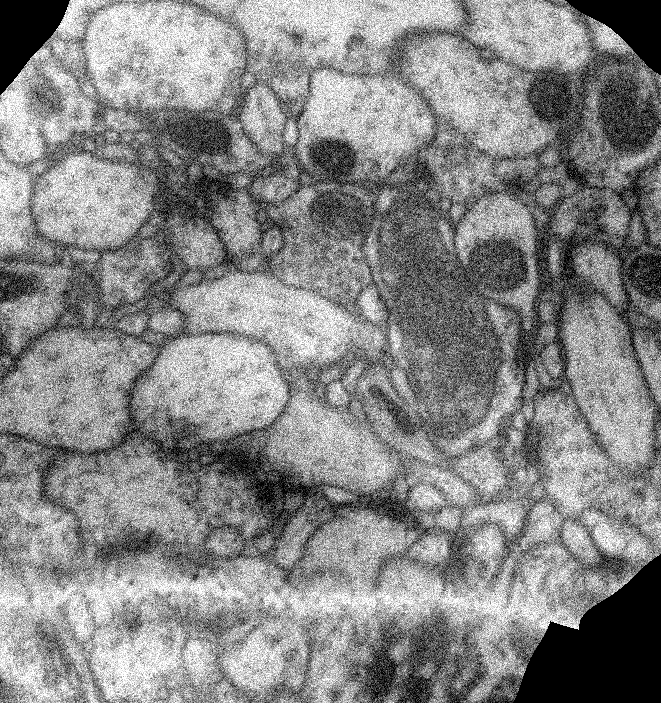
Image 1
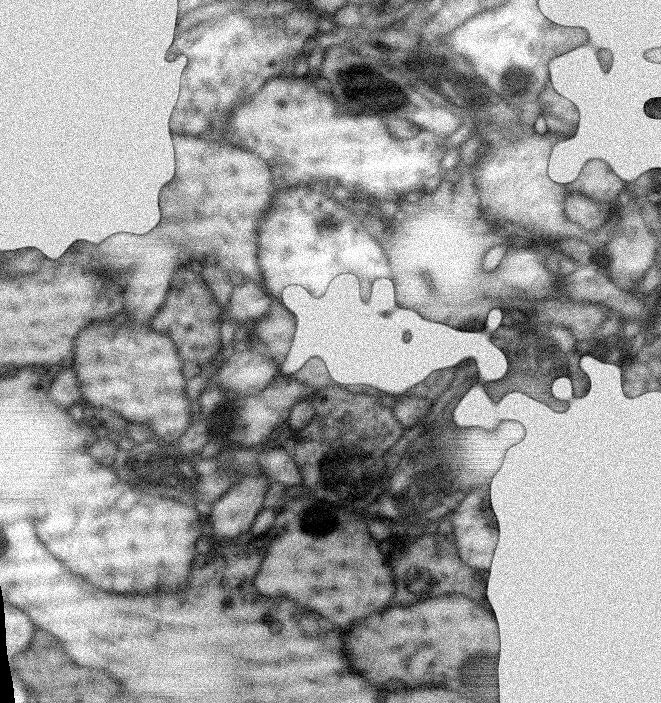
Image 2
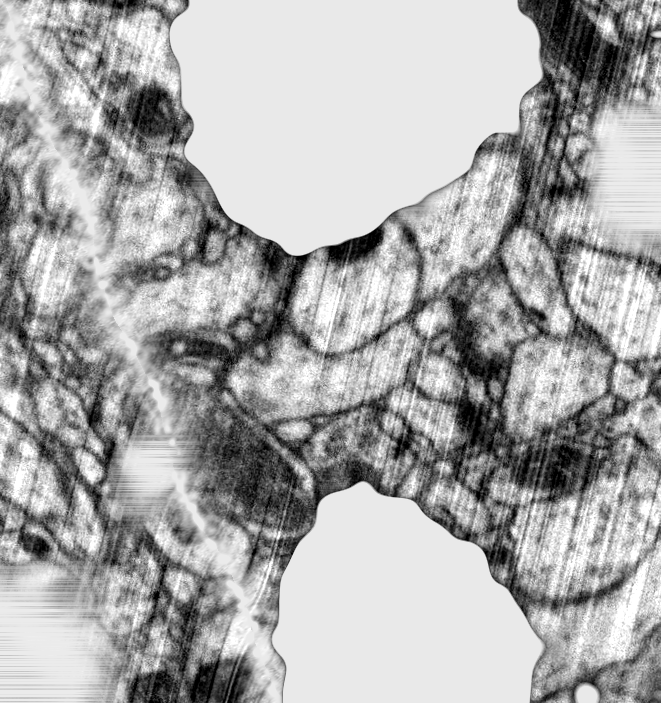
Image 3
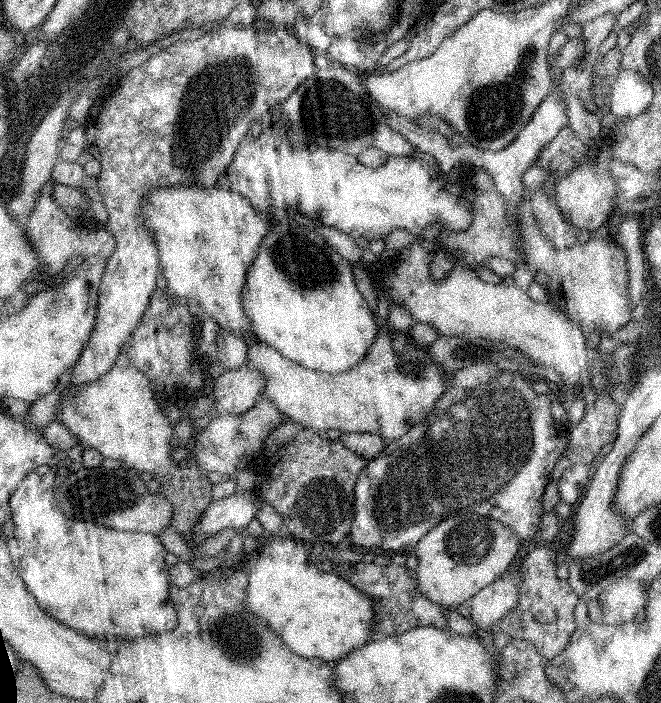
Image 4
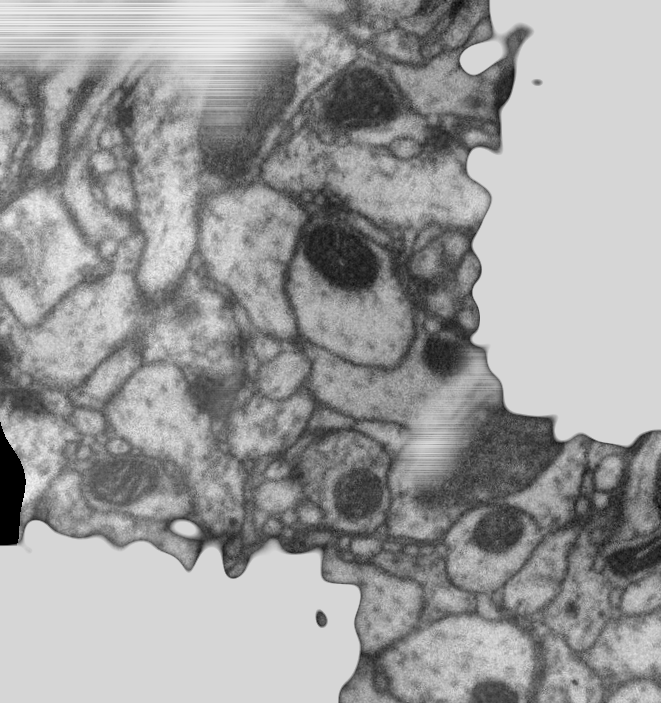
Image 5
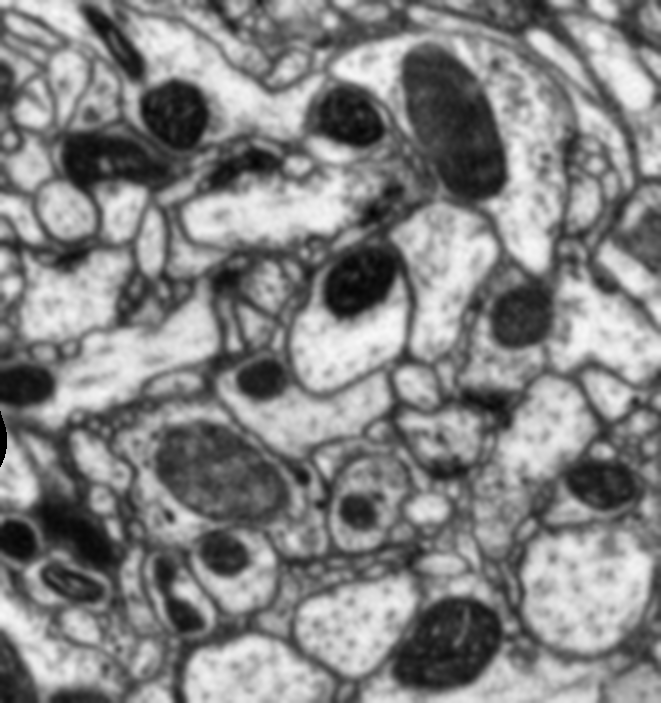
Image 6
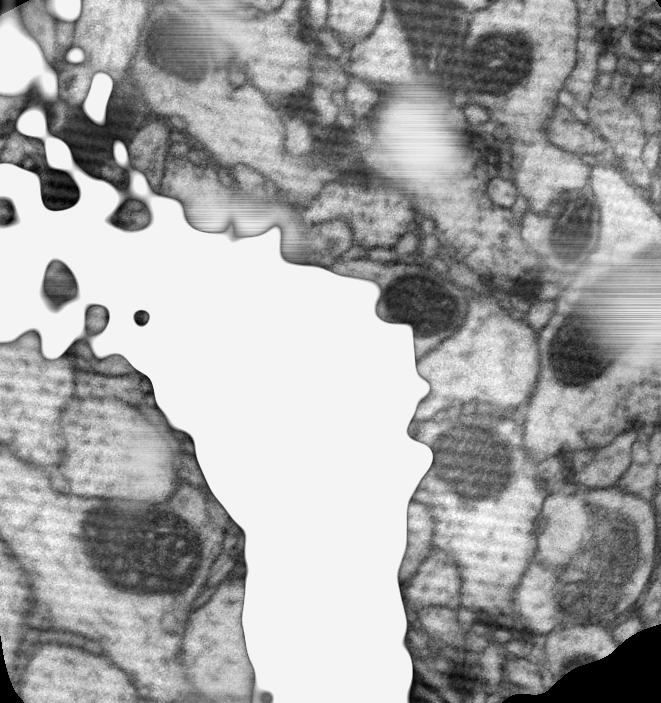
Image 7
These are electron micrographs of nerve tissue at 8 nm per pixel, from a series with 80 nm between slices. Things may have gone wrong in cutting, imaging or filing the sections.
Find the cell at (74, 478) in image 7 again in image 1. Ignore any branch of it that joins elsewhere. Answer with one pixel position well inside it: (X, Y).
(354, 128)

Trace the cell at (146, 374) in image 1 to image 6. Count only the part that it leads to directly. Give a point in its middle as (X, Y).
(357, 319)

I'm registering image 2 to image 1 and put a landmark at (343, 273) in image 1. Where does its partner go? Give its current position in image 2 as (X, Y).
(376, 423)

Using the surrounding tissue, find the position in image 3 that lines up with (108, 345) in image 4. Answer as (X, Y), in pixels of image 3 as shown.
(549, 317)

